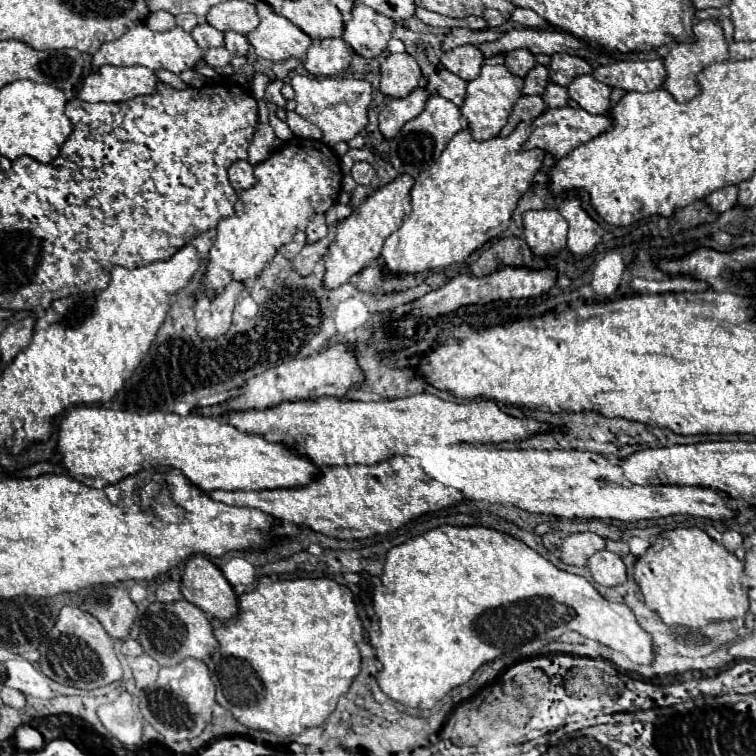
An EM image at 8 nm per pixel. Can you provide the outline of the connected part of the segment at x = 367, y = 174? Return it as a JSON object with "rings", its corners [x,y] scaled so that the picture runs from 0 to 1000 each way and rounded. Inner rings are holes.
{"rings":[[[470,214],[464,222],[464,233],[472,243],[493,243],[496,241],[496,225],[488,214]]]}

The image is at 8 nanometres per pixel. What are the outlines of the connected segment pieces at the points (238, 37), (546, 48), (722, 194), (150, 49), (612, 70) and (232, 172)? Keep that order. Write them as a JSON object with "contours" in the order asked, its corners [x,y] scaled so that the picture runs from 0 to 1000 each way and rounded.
{"contours":[[[[298,42],[298,63],[308,71],[308,74],[327,74],[329,66],[329,56],[321,45],[313,42]]],[[[689,37],[689,40],[676,40],[668,42],[663,50],[655,56],[642,56],[631,61],[642,77],[657,74],[657,71],[671,71],[684,63],[697,63],[705,71],[758,71],[758,74],[779,74],[787,77],[769,53],[750,42],[734,42],[734,40],[702,40],[702,37]]],[[[959,246],[954,251],[946,251],[943,257],[938,257],[933,262],[933,267],[946,283],[954,283],[954,280],[972,272],[972,267],[975,267],[975,246]]],[[[192,32],[168,40],[157,53],[136,56],[134,63],[120,77],[120,90],[128,93],[139,85],[147,87],[192,87],[200,93],[224,93],[229,98],[239,98],[242,93],[255,90],[269,77],[269,66],[258,58],[253,45],[247,45],[239,34],[231,34],[224,42],[202,42]]],[[[824,79],[787,90],[784,103],[808,116],[861,122],[877,111],[880,90],[874,79],[856,79],[856,82]]],[[[316,212],[311,214],[306,222],[303,222],[303,241],[306,246],[319,254],[319,251],[327,251],[337,243],[337,233],[335,233],[335,220],[324,212]]]]}

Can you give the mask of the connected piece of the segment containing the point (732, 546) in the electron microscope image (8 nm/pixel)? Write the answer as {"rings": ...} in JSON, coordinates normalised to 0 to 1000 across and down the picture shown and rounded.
{"rings":[[[972,701],[956,704],[956,722],[959,722],[967,733],[972,733],[978,741],[983,741],[983,735],[985,735],[985,728],[983,728],[983,709],[980,709],[978,704],[972,704]]]}

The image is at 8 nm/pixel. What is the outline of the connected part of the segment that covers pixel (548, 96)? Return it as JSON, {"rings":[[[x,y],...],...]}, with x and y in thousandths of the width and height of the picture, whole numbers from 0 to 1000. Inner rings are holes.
{"rings":[[[726,108],[716,130],[718,130],[718,135],[721,135],[724,143],[742,143],[742,140],[750,140],[753,124],[750,124],[750,116]]]}

